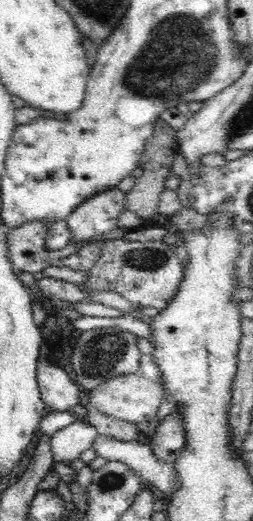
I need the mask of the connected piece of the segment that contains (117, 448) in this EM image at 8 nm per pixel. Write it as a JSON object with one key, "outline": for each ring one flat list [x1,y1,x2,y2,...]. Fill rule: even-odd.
{"outline":[[99,435,91,447,97,456,102,456,106,461,123,462,138,473,150,487,158,488,166,498,170,498,178,488,174,463,158,459,146,440,123,442]]}

